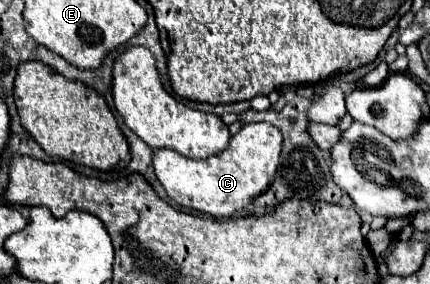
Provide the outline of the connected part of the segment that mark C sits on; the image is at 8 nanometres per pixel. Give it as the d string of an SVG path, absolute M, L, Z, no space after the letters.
M248 123L230 137L226 151L210 159L194 161L170 149L158 149L152 155L154 175L166 189L168 197L182 207L208 213L212 217L230 217L248 207L258 195L266 191L278 169L282 149L282 133L270 123Z

